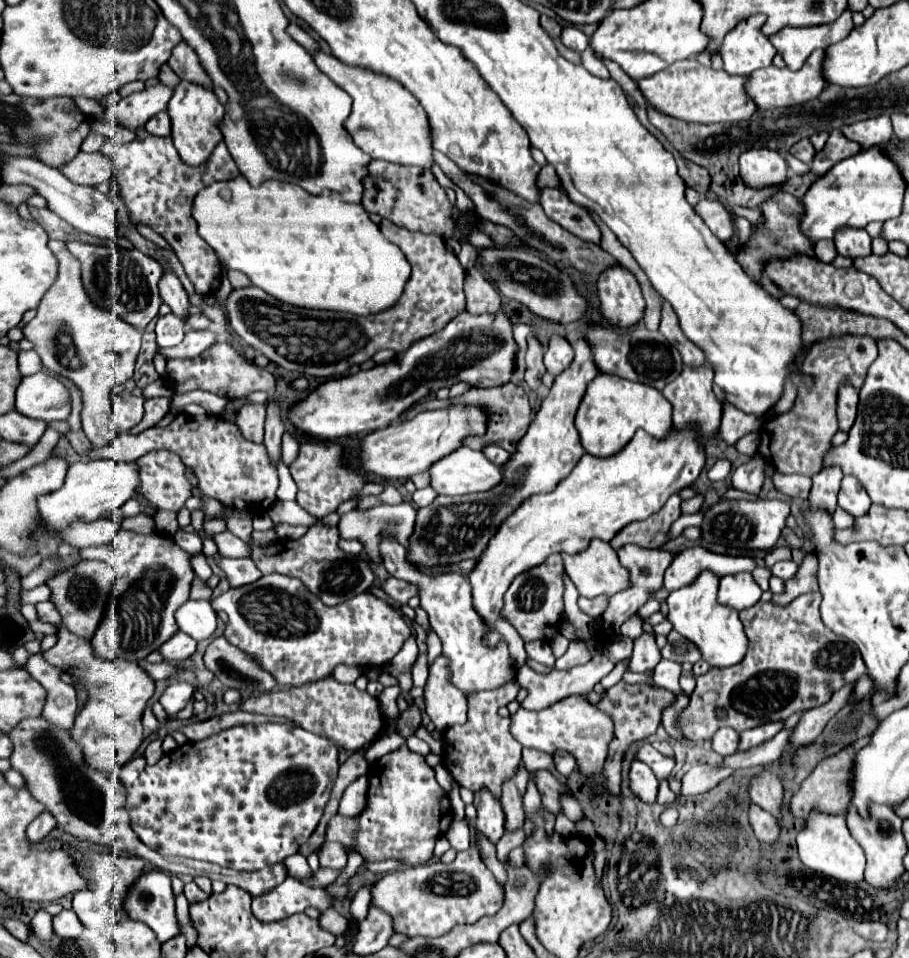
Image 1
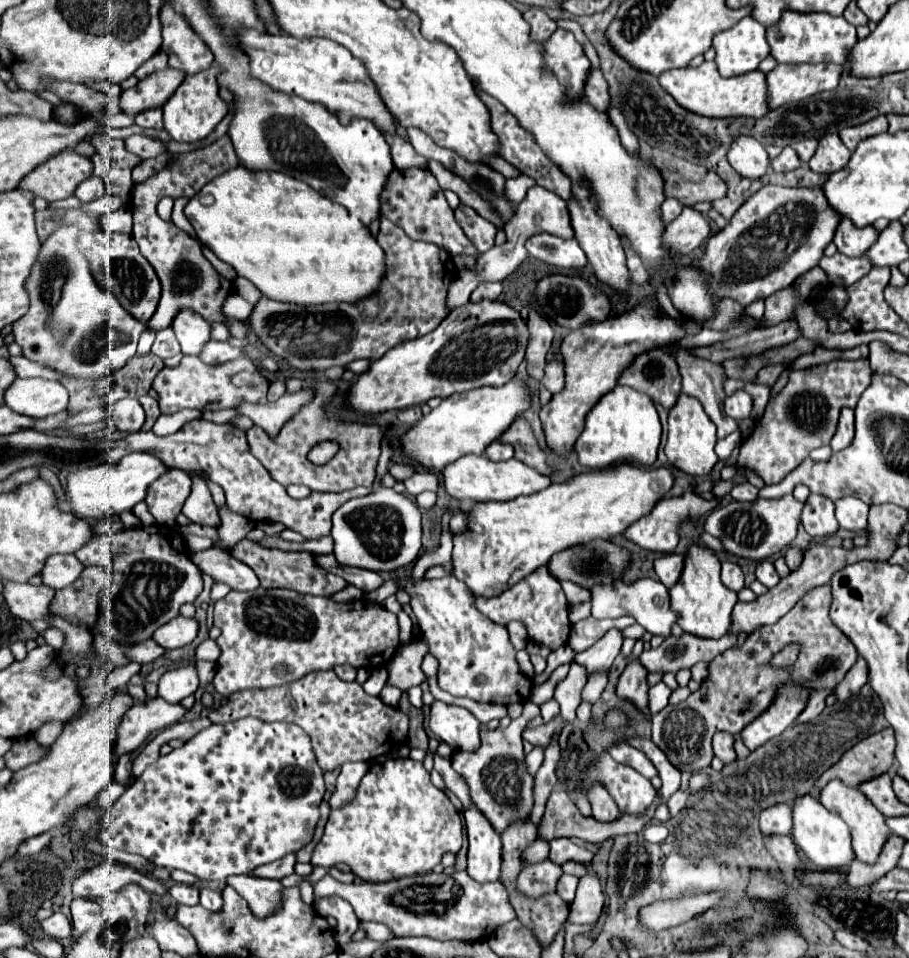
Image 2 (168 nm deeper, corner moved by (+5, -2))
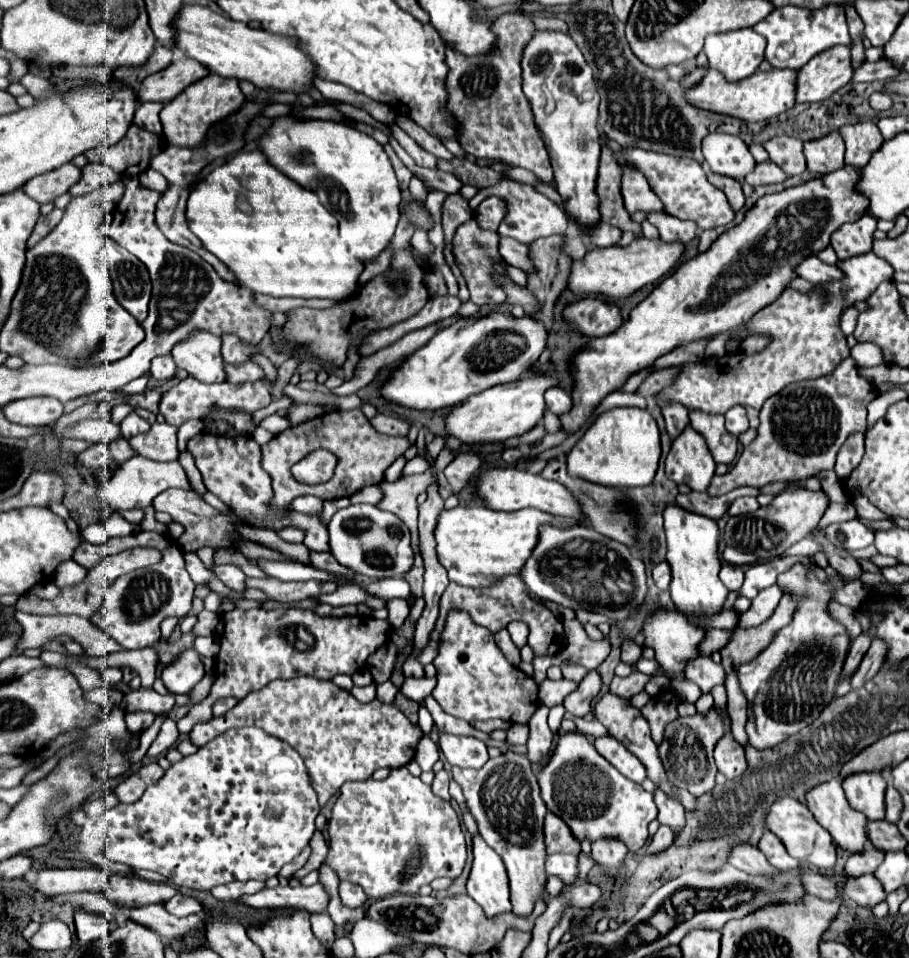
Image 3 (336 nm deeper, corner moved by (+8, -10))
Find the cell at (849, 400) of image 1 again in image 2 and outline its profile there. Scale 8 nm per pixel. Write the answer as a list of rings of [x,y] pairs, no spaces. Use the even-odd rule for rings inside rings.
[[[843,409],[841,419],[839,419],[839,429],[837,429],[837,433],[835,433],[833,441],[831,441],[833,453],[847,447],[853,437],[855,437],[855,415],[853,415],[851,409]]]

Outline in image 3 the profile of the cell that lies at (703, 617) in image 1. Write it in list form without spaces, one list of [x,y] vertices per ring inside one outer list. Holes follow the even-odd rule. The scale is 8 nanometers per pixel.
[[[670,505],[664,511],[664,531],[668,553],[666,559],[672,567],[670,595],[680,613],[686,617],[712,617],[722,613],[722,605],[728,597],[728,589],[718,579],[722,561],[718,555],[718,525],[714,519],[688,513],[678,505]]]

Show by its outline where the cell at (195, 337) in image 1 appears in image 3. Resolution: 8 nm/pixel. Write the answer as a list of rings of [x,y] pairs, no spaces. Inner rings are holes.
[[[224,363],[224,373],[226,379],[230,383],[246,383],[246,381],[256,381],[256,379],[264,379],[264,371],[252,363]]]

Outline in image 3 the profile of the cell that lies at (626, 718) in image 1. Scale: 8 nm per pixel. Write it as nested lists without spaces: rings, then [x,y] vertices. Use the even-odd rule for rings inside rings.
[[[604,837],[604,839],[596,839],[592,843],[592,857],[604,865],[604,869],[608,873],[618,873],[624,857],[628,855],[628,847],[614,837]]]

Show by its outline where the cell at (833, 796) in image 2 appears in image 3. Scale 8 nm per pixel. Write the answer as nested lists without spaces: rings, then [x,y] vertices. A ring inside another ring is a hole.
[[[832,779],[828,783],[822,783],[820,787],[808,791],[806,795],[806,803],[808,803],[808,809],[814,813],[814,817],[830,831],[832,839],[836,841],[838,847],[850,851],[852,855],[856,853],[862,853],[866,843],[868,843],[868,817],[862,813],[862,811],[856,811],[850,807],[846,795],[844,795],[844,789],[842,789],[842,783],[838,779]]]

